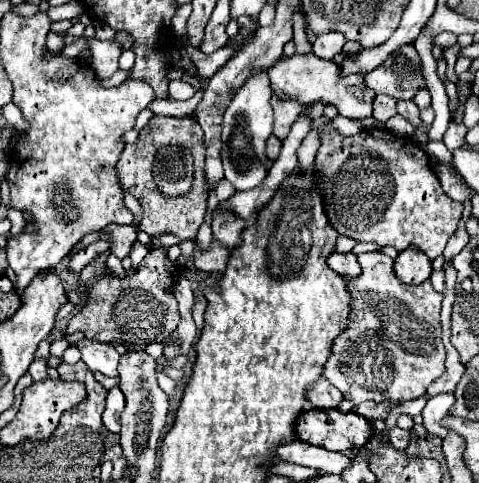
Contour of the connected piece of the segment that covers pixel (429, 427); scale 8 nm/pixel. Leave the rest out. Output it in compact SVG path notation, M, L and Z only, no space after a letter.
M440 393L440 395L434 395L428 399L428 403L422 411L424 427L428 433L438 435L442 439L448 435L448 431L442 429L442 417L448 415L448 409L454 405L454 401L456 401L454 393Z

